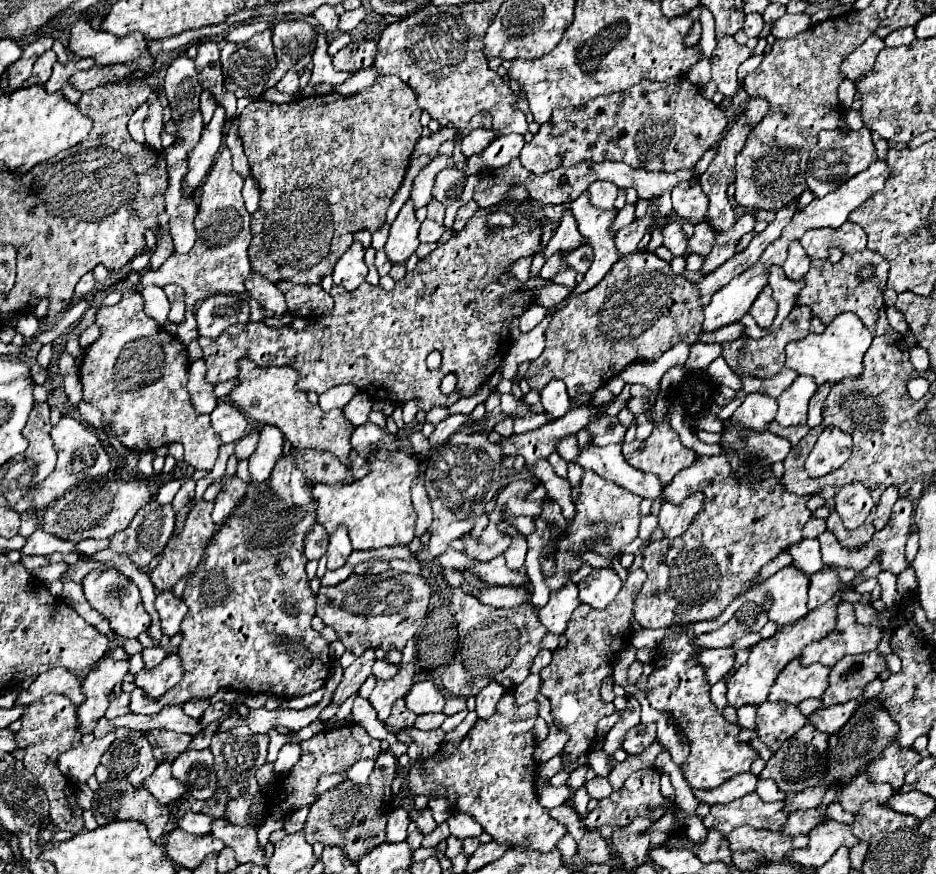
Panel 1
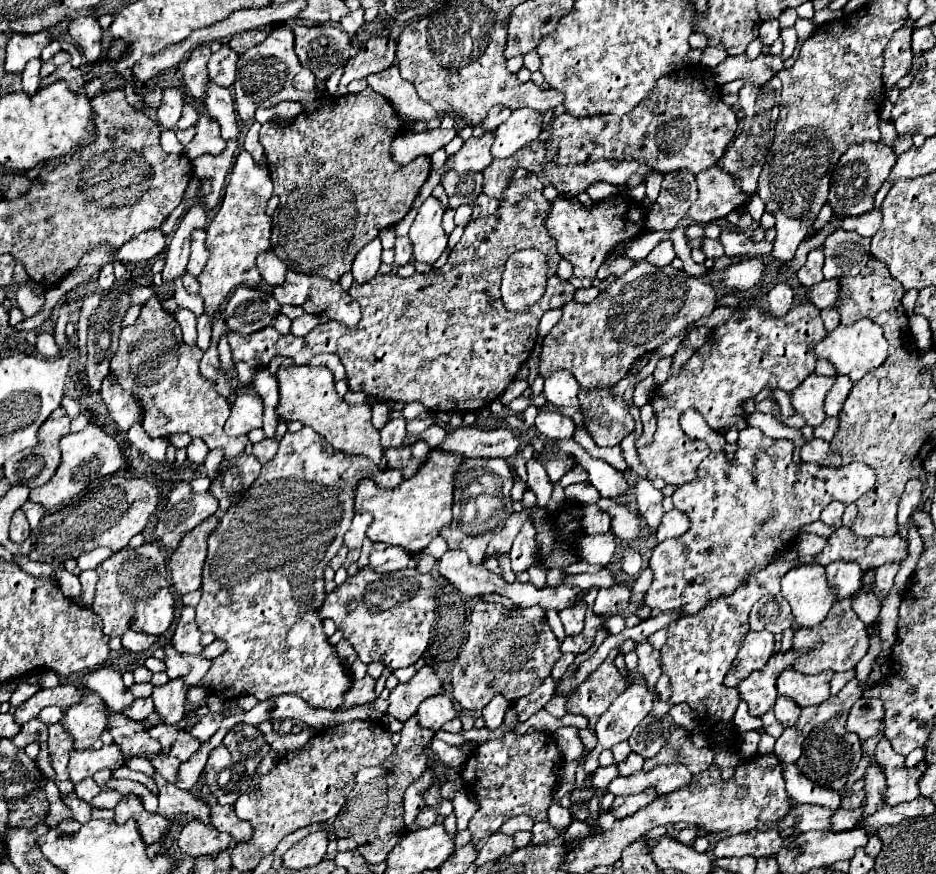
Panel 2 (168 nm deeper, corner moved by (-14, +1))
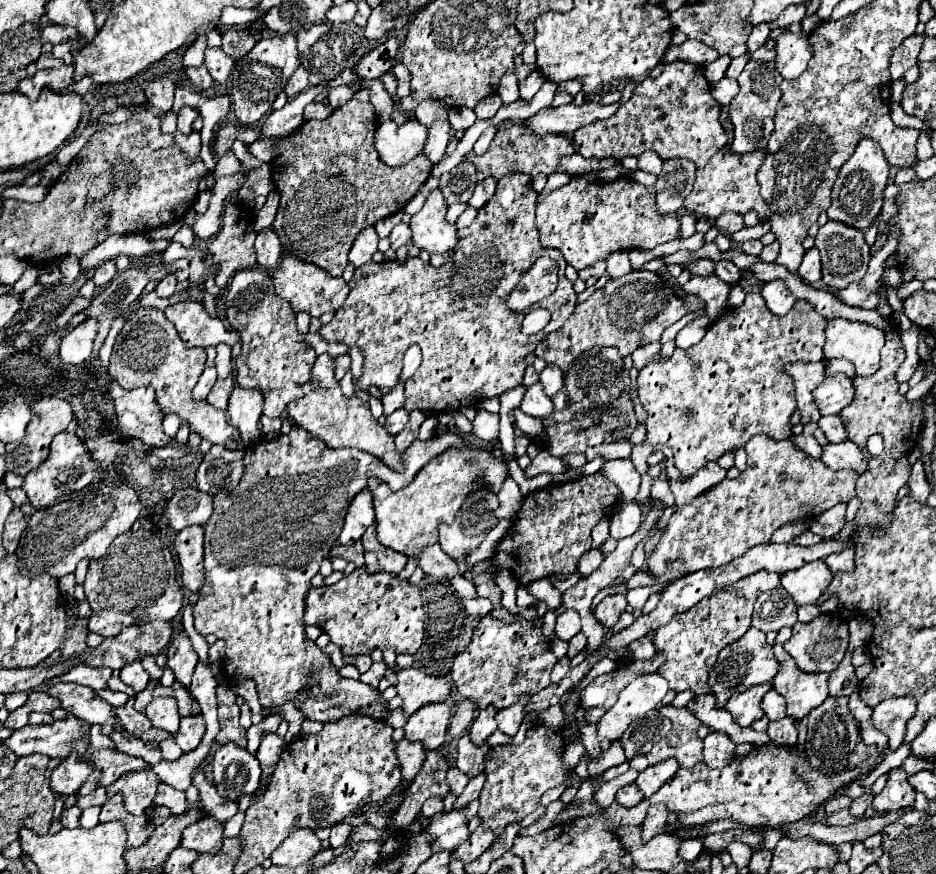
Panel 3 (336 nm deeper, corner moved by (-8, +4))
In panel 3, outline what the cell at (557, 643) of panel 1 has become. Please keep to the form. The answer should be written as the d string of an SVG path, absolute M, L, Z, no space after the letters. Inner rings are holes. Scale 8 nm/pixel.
M579 632L579 634L569 642L569 652L567 652L567 656L569 656L569 658L577 656L581 650L585 650L585 646L587 646L587 638Z

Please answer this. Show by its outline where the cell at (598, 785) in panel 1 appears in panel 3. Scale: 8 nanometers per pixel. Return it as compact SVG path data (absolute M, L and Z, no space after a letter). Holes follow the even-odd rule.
M667 758L667 760L661 760L659 764L647 768L645 772L641 772L635 784L641 788L641 792L643 792L645 796L651 796L651 794L657 792L677 770L679 770L679 762L677 762L675 758Z

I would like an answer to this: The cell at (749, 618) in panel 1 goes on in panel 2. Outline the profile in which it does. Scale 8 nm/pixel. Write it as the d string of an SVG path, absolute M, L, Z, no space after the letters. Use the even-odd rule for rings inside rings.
M781 593L761 597L751 609L751 617L749 617L751 631L769 631L769 633L777 635L791 625L793 625L791 607L781 597Z

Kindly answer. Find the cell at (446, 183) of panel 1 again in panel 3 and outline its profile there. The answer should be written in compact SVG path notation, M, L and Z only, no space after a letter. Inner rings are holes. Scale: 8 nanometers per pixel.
M467 160L457 164L451 172L445 172L439 178L439 190L443 192L447 204L467 202L469 196L475 190L475 184L477 184L475 166L471 162L467 162Z

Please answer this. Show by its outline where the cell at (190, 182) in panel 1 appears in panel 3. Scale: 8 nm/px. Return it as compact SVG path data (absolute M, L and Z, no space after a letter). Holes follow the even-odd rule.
M169 274L169 276L165 276L159 282L159 286L155 288L155 292L159 294L159 298L169 298L169 296L175 294L175 288L177 288L177 278L175 278L175 274Z

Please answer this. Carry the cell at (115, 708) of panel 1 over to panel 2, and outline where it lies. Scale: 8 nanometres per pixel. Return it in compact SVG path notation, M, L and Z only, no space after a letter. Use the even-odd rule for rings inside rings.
M101 667L101 669L95 669L89 675L85 675L83 685L93 689L99 697L103 697L103 701L115 713L123 713L127 709L127 705L131 705L131 701L135 701L133 693L123 685L121 673L115 669L109 669L109 667Z

